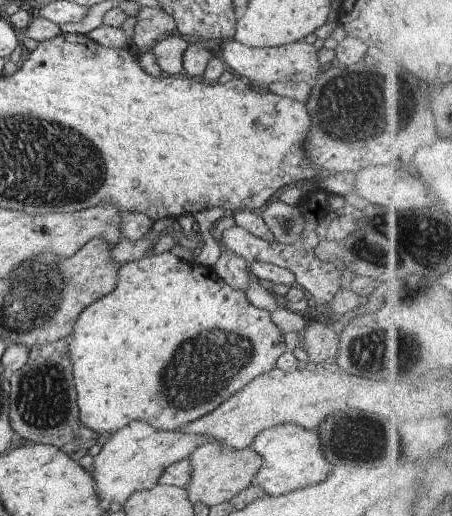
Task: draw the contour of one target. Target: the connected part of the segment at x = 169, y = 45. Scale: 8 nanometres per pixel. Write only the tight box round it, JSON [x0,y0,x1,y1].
[152,35,189,75]

